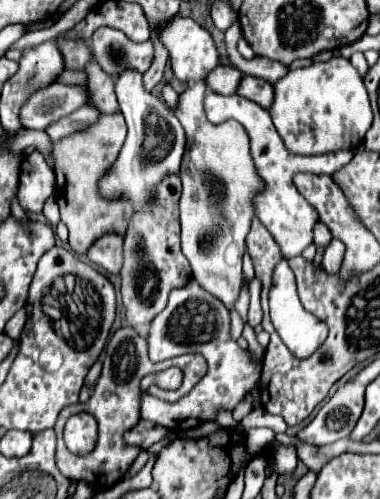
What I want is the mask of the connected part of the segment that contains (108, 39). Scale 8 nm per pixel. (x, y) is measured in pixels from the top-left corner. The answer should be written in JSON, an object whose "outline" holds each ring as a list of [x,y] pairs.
{"outline":[[[102,26],[92,34],[92,52],[100,68],[112,78],[118,78],[118,72],[126,68],[134,68],[144,74],[154,58],[150,40],[132,42],[126,34],[122,34],[122,30],[108,26]]]}

